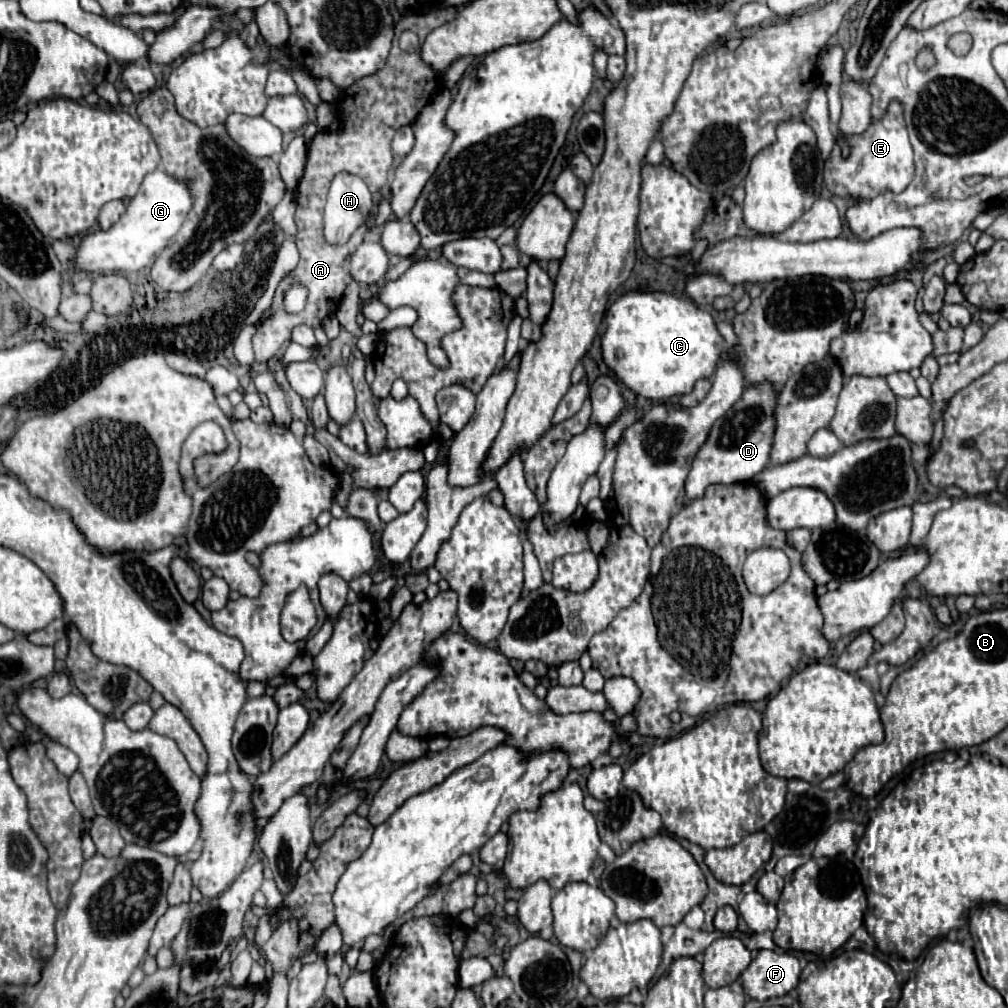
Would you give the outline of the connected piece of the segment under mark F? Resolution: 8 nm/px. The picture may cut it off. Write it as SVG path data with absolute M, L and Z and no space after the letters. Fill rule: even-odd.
M761 949L751 965L741 973L741 983L751 999L765 1001L769 997L787 995L795 989L799 975L801 965L795 955Z

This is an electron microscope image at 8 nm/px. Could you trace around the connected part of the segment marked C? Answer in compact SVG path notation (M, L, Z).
M625 293L607 311L607 331L601 337L603 361L617 377L637 395L647 399L669 399L693 391L699 379L709 379L725 353L725 339L721 337L711 313L699 309L687 297L675 297L669 293Z

